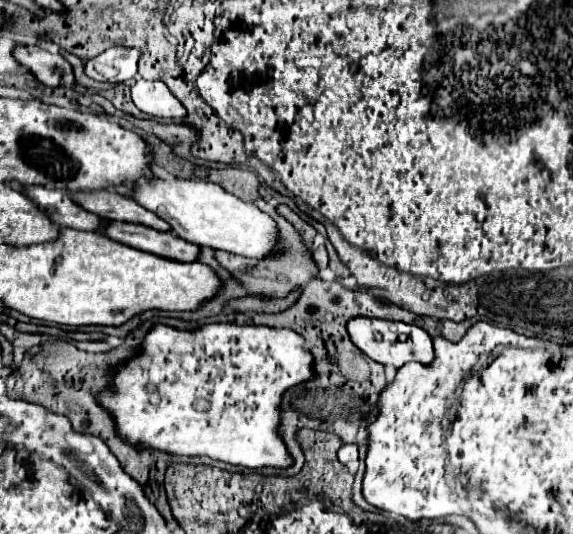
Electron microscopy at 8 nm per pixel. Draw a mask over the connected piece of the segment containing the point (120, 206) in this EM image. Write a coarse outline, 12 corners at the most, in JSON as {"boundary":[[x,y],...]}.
{"boundary":[[109,190],[73,192],[99,218],[145,224],[167,232],[169,224],[133,198]]}

